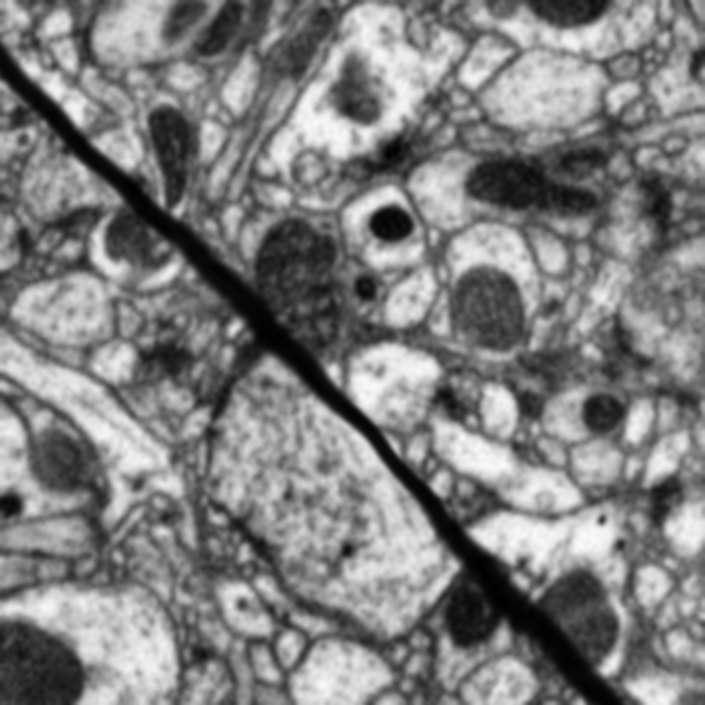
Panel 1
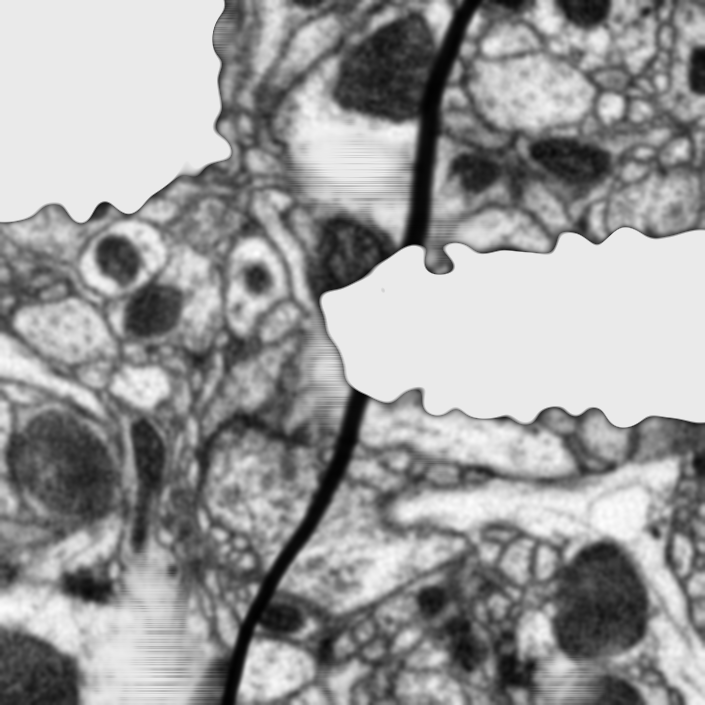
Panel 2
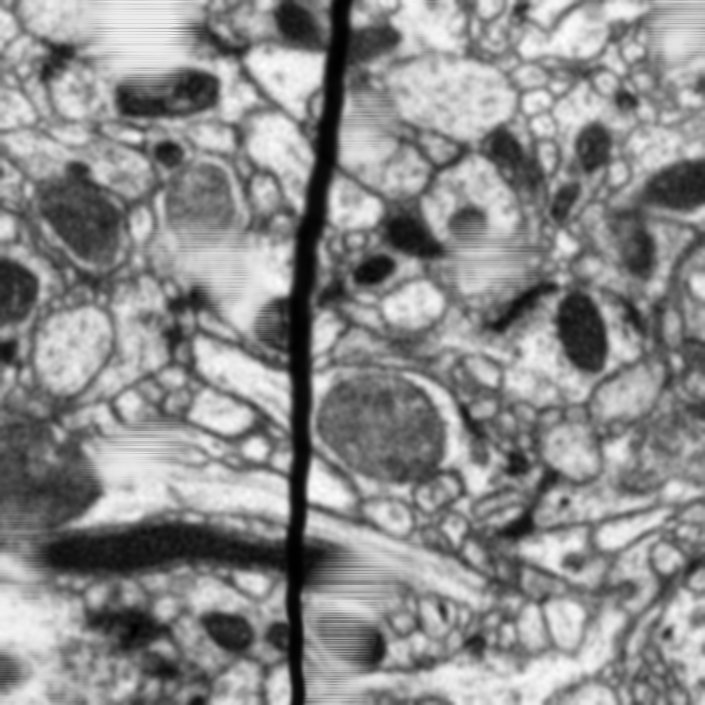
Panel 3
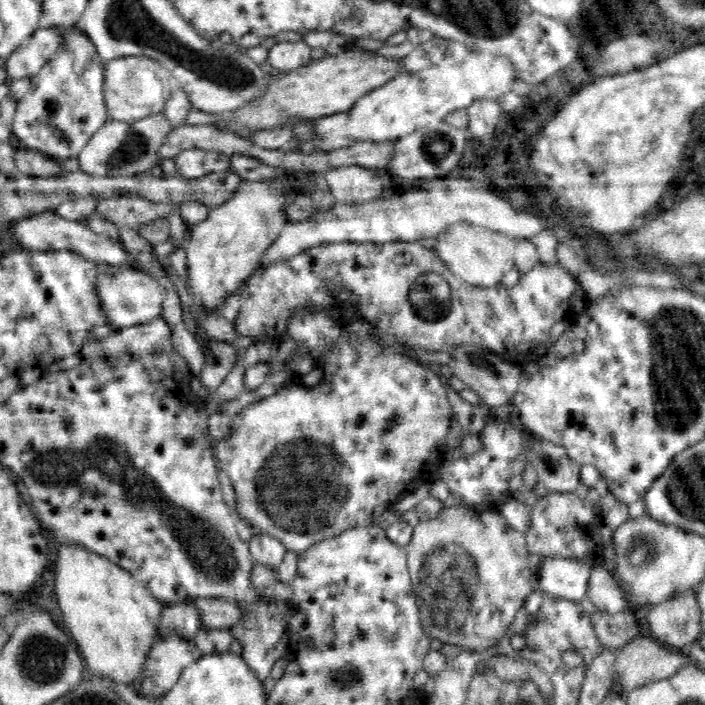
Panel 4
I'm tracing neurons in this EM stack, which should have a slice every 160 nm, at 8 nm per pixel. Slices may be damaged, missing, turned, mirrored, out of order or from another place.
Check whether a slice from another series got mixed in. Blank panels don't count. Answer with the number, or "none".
4

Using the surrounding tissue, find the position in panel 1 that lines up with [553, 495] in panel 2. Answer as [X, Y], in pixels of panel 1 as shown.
[531, 523]

